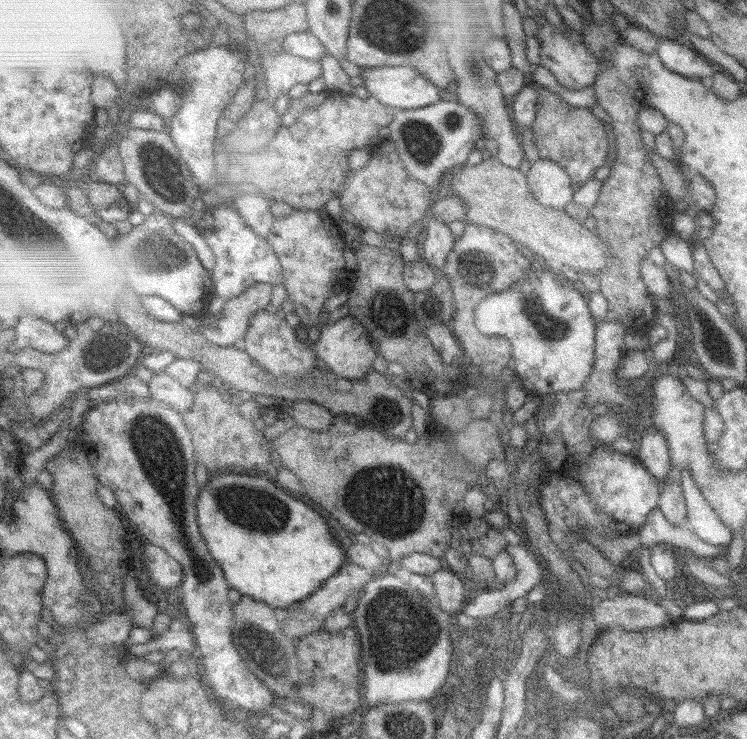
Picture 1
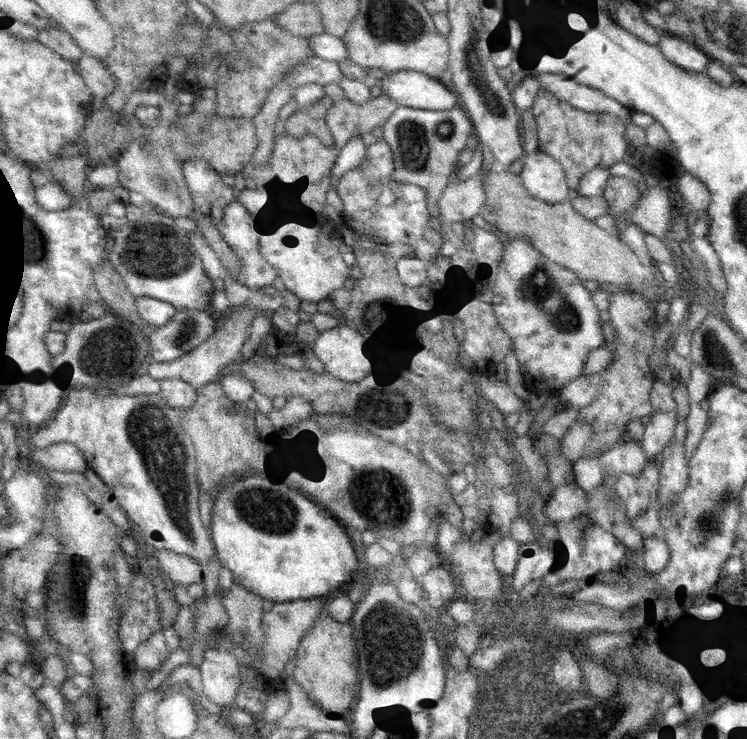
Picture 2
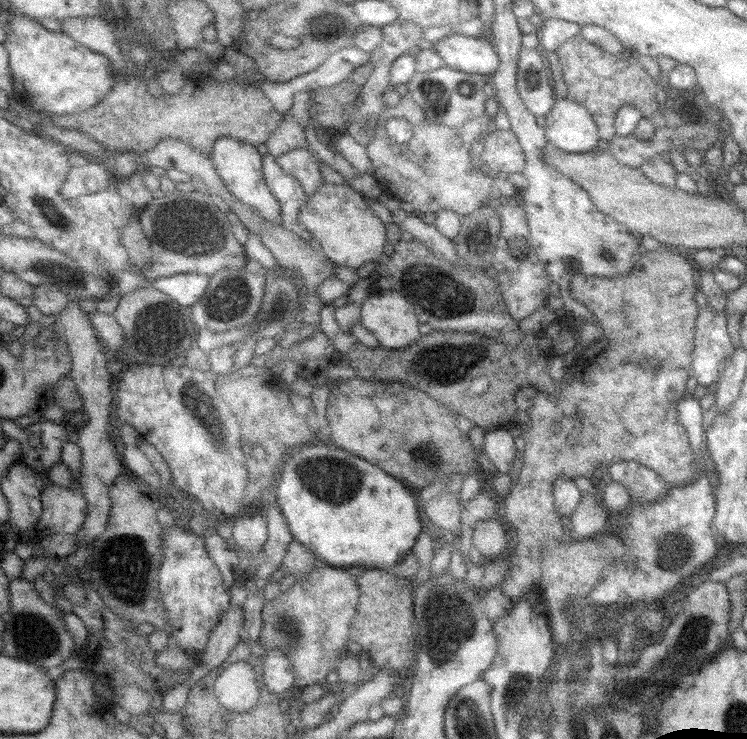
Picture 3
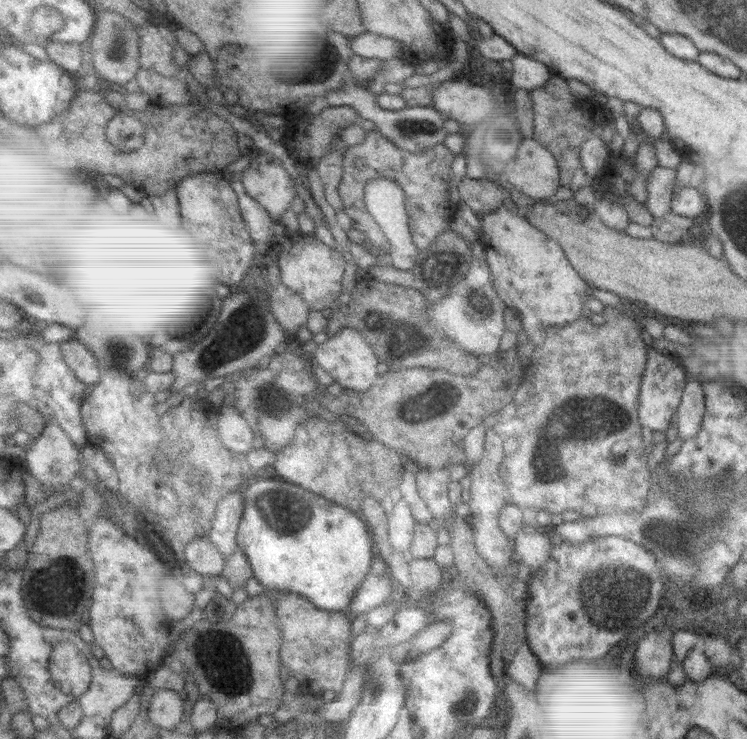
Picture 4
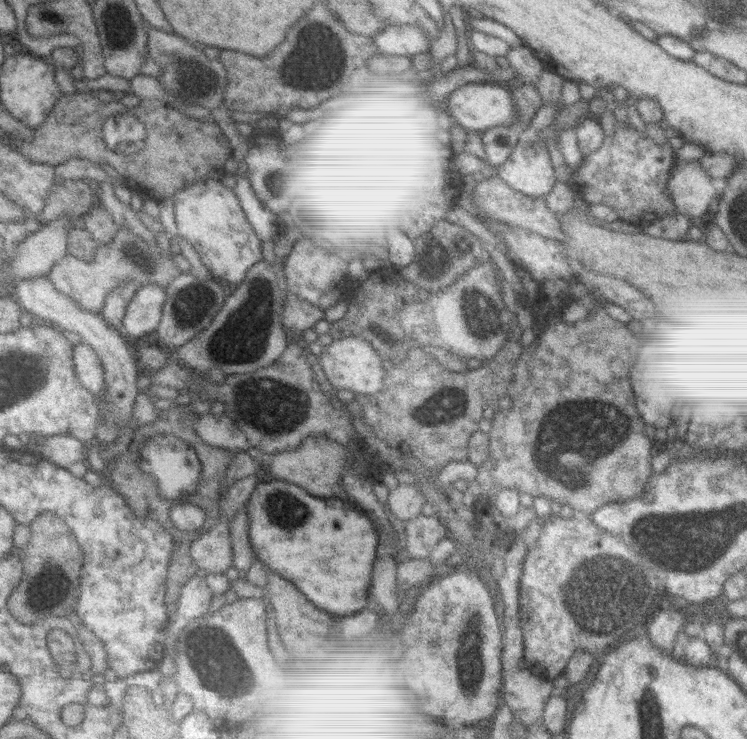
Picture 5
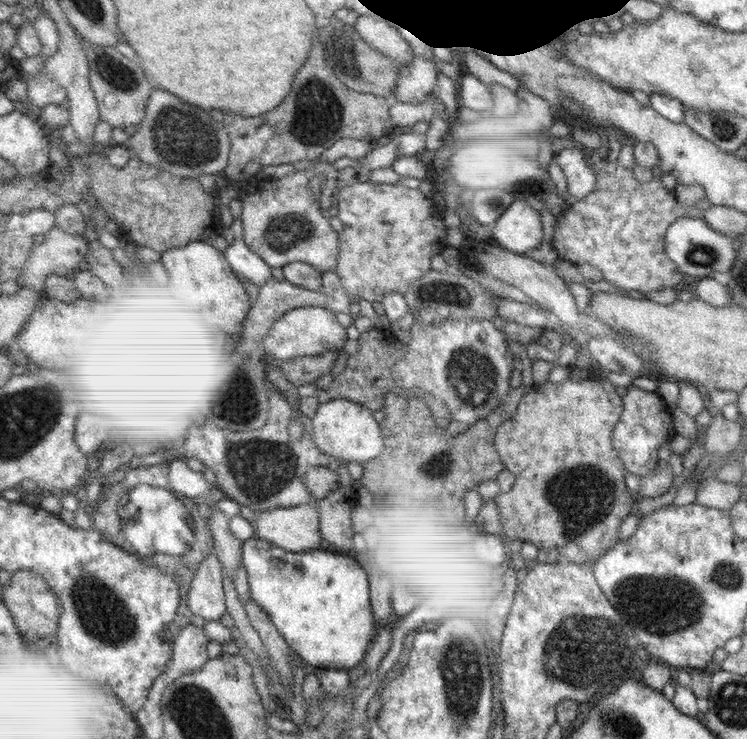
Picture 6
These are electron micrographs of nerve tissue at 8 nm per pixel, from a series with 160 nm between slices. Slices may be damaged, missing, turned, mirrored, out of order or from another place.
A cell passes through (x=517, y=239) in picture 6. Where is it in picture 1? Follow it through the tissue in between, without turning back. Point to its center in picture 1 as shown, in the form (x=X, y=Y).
(x=550, y=186)

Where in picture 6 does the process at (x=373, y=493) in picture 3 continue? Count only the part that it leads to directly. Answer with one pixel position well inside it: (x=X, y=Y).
(x=321, y=600)

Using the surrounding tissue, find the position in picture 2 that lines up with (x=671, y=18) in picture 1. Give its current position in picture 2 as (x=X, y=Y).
(x=671, y=18)

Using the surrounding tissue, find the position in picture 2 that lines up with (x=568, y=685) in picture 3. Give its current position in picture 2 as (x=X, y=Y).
(x=502, y=732)

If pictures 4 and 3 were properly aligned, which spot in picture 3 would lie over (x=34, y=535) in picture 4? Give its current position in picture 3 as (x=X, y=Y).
(x=89, y=517)

